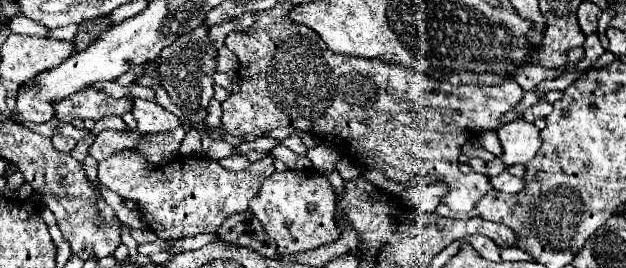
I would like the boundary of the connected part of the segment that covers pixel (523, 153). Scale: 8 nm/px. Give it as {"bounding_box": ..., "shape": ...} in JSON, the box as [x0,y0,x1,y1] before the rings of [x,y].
{"bounding_box":[498,118,540,166],"shape":[[[522,118],[502,124],[498,130],[498,136],[500,136],[502,148],[504,148],[502,160],[506,162],[506,166],[512,166],[518,162],[520,164],[530,162],[540,148],[538,128],[534,124],[528,124]]]}

